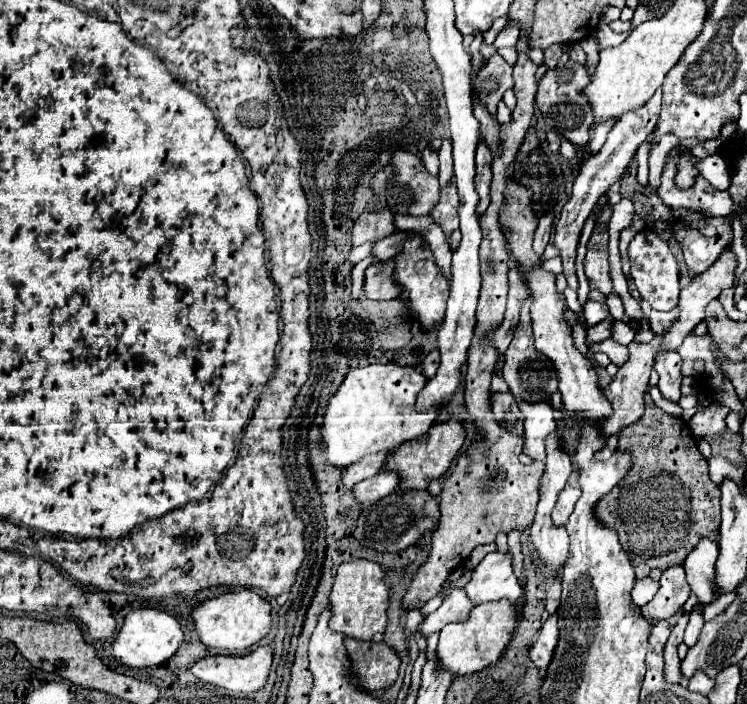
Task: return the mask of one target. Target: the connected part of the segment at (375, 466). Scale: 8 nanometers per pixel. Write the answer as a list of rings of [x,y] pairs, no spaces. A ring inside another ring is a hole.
[[[388,452],[370,454],[368,458],[362,458],[360,462],[354,462],[352,466],[348,466],[348,468],[344,470],[344,476],[342,476],[344,486],[352,488],[352,486],[358,484],[360,480],[372,478],[372,476],[376,476],[378,472],[382,472],[382,470],[384,470],[384,462],[386,462],[386,454],[388,454]]]

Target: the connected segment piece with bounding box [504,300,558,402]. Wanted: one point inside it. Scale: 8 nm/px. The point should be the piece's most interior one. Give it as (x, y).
(528, 375)

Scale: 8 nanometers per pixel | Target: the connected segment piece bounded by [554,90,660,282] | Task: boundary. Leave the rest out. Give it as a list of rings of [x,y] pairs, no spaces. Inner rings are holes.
[[[656,90],[656,94],[642,108],[624,112],[618,118],[618,122],[614,124],[614,128],[610,130],[608,140],[602,146],[602,150],[582,164],[580,174],[574,180],[572,198],[564,204],[560,220],[554,228],[554,246],[560,250],[560,256],[562,256],[562,262],[564,262],[564,276],[566,276],[568,282],[578,282],[576,268],[574,268],[574,258],[576,258],[576,246],[578,246],[584,222],[588,220],[588,216],[590,216],[592,208],[596,206],[598,198],[620,178],[624,168],[632,162],[632,156],[636,154],[638,146],[648,138],[648,134],[652,134],[650,130],[652,130],[652,126],[656,126],[658,116],[660,116],[660,90]]]

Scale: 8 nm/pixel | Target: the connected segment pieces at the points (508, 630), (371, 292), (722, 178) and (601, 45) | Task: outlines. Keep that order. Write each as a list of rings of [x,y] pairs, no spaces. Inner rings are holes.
[[[498,600],[498,602],[486,602],[474,606],[466,622],[448,624],[440,630],[438,658],[442,668],[458,676],[484,670],[492,662],[498,662],[498,658],[514,638],[516,628],[518,628],[518,610],[514,602]]]
[[[388,260],[388,262],[374,262],[368,270],[366,270],[366,282],[364,282],[364,290],[366,290],[366,298],[370,300],[392,300],[402,296],[404,288],[394,280],[394,264],[396,260]]]
[[[682,148],[682,154],[688,154],[688,158],[692,158],[696,162],[696,166],[700,166],[700,174],[716,188],[716,190],[728,190],[730,188],[730,164],[720,156],[720,154],[712,154],[708,158],[696,158],[692,156],[686,148]]]
[[[602,24],[594,32],[594,38],[598,40],[598,50],[604,50],[604,48],[610,48],[610,46],[618,46],[628,34],[630,34],[630,30],[628,32],[622,32],[622,34],[616,34],[616,32],[610,30],[610,26]]]

